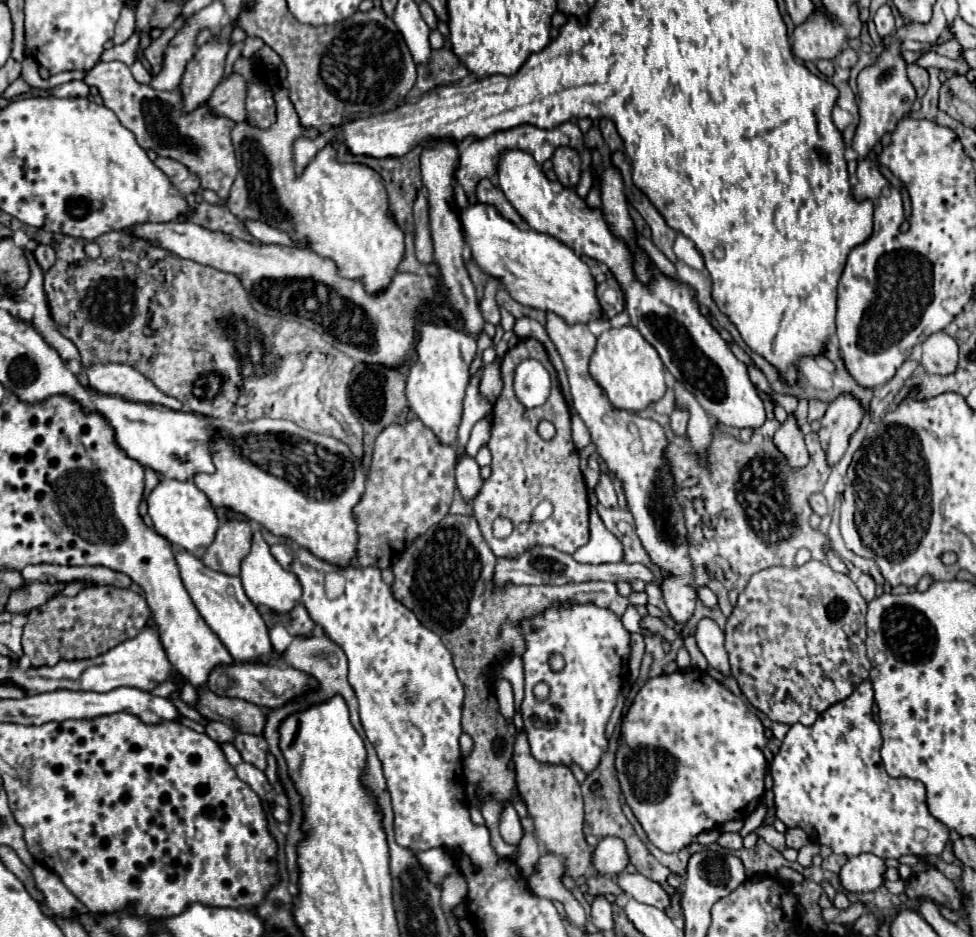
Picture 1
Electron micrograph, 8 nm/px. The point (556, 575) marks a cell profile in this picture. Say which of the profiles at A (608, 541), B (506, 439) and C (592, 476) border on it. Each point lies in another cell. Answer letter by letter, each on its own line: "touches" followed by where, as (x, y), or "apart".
A: touches (593, 563)
B: touches (533, 547)
C: apart

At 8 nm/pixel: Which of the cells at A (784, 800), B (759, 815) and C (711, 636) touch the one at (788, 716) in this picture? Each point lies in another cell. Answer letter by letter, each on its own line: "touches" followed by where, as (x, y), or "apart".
A: touches (830, 706)
B: apart
C: touches (725, 649)

